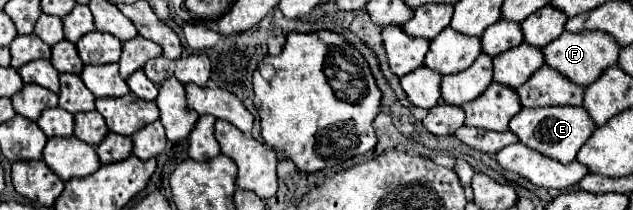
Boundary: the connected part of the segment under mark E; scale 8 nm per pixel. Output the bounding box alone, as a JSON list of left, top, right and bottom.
[508,106,594,164]

